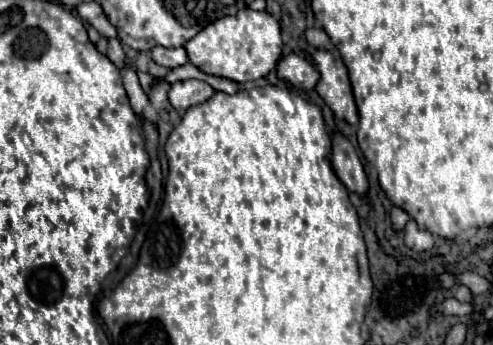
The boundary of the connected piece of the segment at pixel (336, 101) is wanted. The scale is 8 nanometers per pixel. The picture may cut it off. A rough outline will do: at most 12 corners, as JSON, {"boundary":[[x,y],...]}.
{"boundary":[[326,50],[312,58],[316,92],[338,118],[358,124],[342,58]]}

